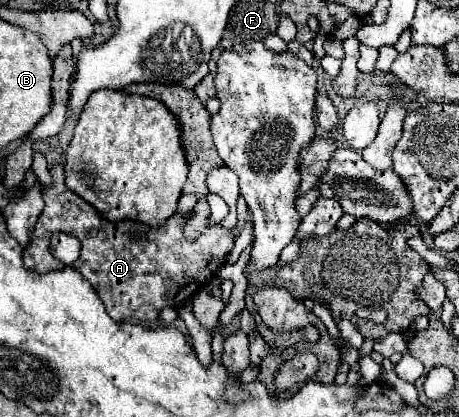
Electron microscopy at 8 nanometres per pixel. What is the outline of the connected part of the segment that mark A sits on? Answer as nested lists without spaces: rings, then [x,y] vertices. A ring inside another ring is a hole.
[[[54,165],[50,169],[50,175],[52,185],[48,187],[42,185],[30,169],[26,171],[22,185],[18,187],[18,195],[24,195],[28,193],[28,189],[38,187],[46,201],[44,211],[38,217],[38,225],[30,235],[30,243],[22,251],[24,265],[38,273],[62,269],[62,261],[48,251],[48,239],[62,231],[74,235],[76,239],[80,239],[82,249],[80,257],[72,263],[72,269],[78,269],[92,283],[114,321],[154,321],[162,307],[180,307],[198,289],[202,289],[210,277],[218,273],[234,245],[234,237],[230,235],[230,231],[222,229],[220,225],[212,225],[210,221],[198,241],[186,241],[182,235],[182,225],[190,217],[190,213],[176,213],[158,229],[150,229],[148,225],[142,225],[138,221],[110,223],[100,217],[92,205],[66,189],[62,165]]]

